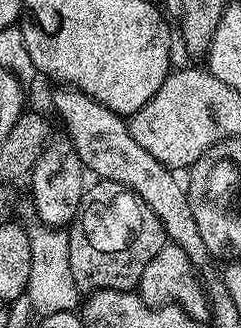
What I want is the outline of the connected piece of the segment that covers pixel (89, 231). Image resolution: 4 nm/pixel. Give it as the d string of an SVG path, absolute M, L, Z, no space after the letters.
M97 180L92 184L85 188L74 227L67 230L74 283L84 295L99 289L135 290L146 263L166 244L164 224L138 194L122 183Z

